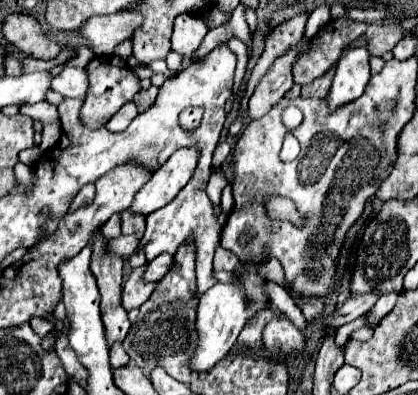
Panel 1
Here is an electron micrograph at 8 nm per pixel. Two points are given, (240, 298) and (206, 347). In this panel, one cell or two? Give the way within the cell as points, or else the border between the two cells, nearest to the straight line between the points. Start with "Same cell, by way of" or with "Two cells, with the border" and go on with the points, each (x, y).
Same cell, by way of (219, 340)

